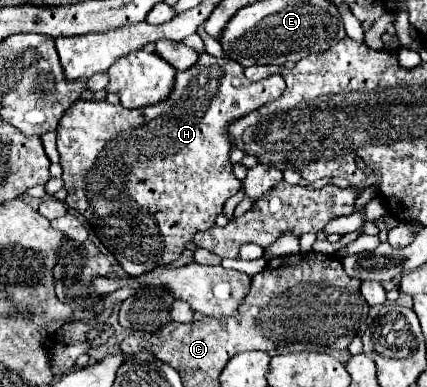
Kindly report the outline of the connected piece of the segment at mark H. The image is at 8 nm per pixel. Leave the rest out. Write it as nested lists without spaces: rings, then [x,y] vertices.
[[[200,54],[192,68],[176,74],[170,96],[156,104],[126,110],[122,104],[108,104],[106,100],[78,100],[64,112],[56,130],[60,166],[64,170],[62,180],[68,190],[66,204],[90,222],[100,242],[116,256],[128,276],[142,276],[170,264],[182,254],[184,244],[196,232],[214,226],[224,202],[242,188],[230,164],[232,138],[228,126],[256,108],[278,100],[282,92],[284,80],[278,74],[252,82],[244,76],[244,68],[238,62]]]

